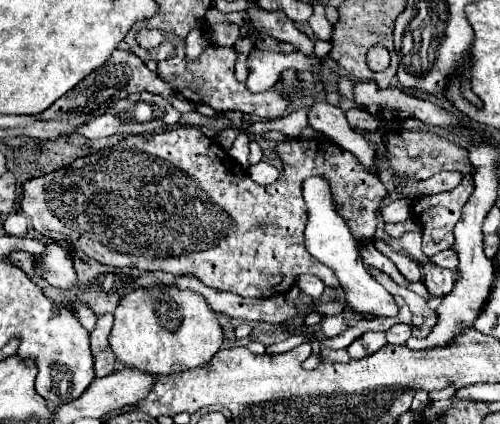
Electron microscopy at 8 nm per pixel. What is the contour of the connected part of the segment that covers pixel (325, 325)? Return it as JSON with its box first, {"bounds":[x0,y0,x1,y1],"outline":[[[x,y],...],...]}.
{"bounds":[322,316,344,338],"outline":[[[332,316],[332,318],[326,318],[326,320],[322,322],[322,330],[324,330],[326,338],[338,336],[338,334],[344,330],[344,318],[342,318],[342,316]]]}

